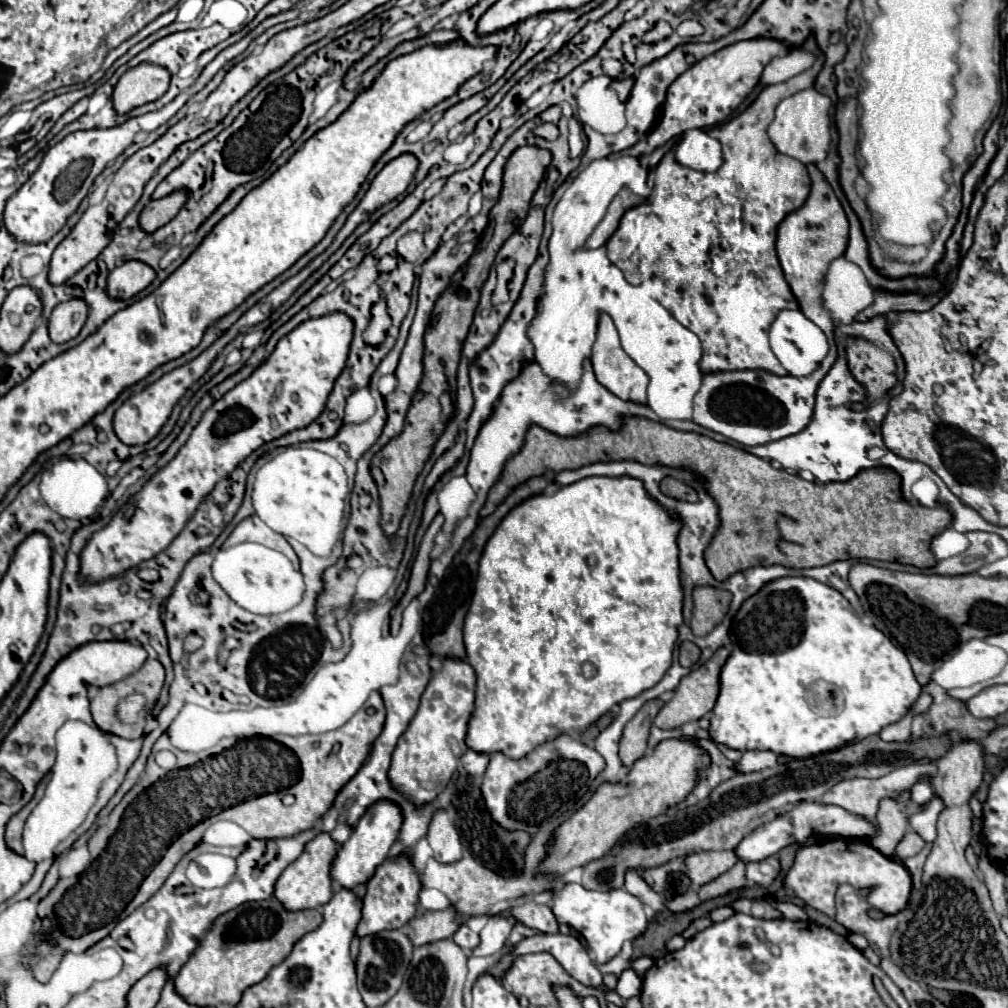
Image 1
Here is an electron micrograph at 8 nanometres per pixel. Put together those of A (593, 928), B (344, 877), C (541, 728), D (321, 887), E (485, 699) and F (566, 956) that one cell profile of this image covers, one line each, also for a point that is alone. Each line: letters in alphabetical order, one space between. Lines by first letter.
A
B
C E
D
F

